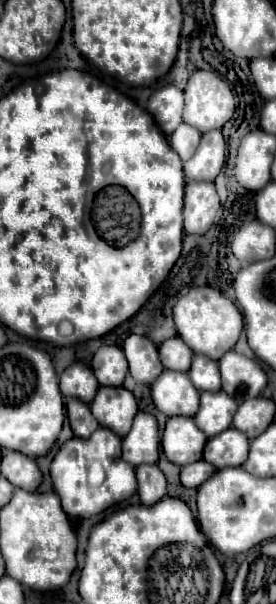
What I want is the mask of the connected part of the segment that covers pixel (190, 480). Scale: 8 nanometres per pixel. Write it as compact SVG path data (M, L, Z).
M195 461L191 465L181 467L181 483L185 487L199 487L203 481L207 481L215 473L215 467L207 461Z

